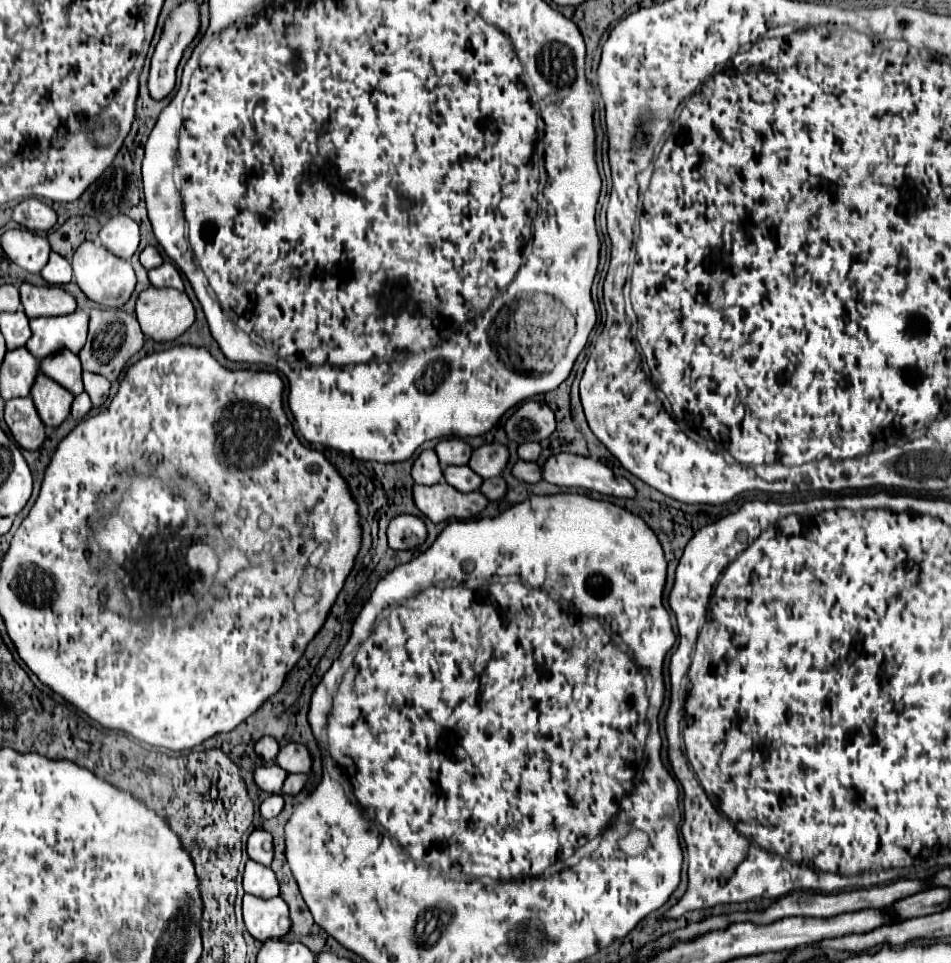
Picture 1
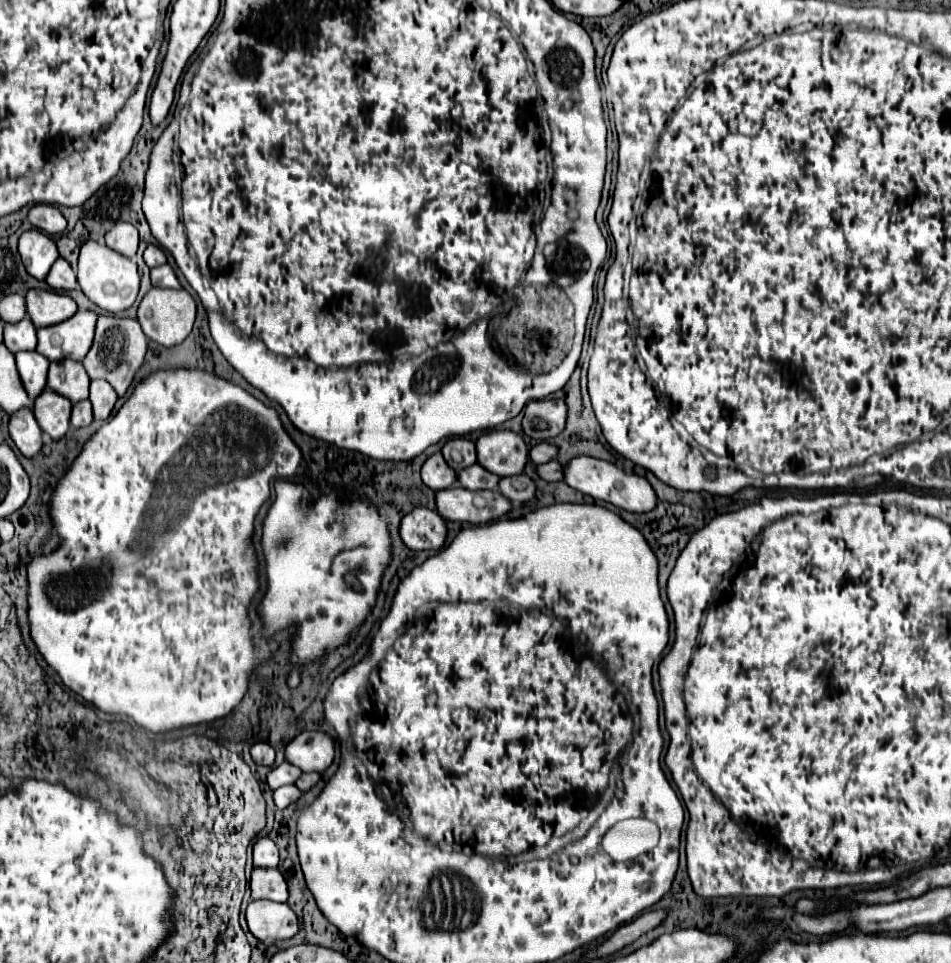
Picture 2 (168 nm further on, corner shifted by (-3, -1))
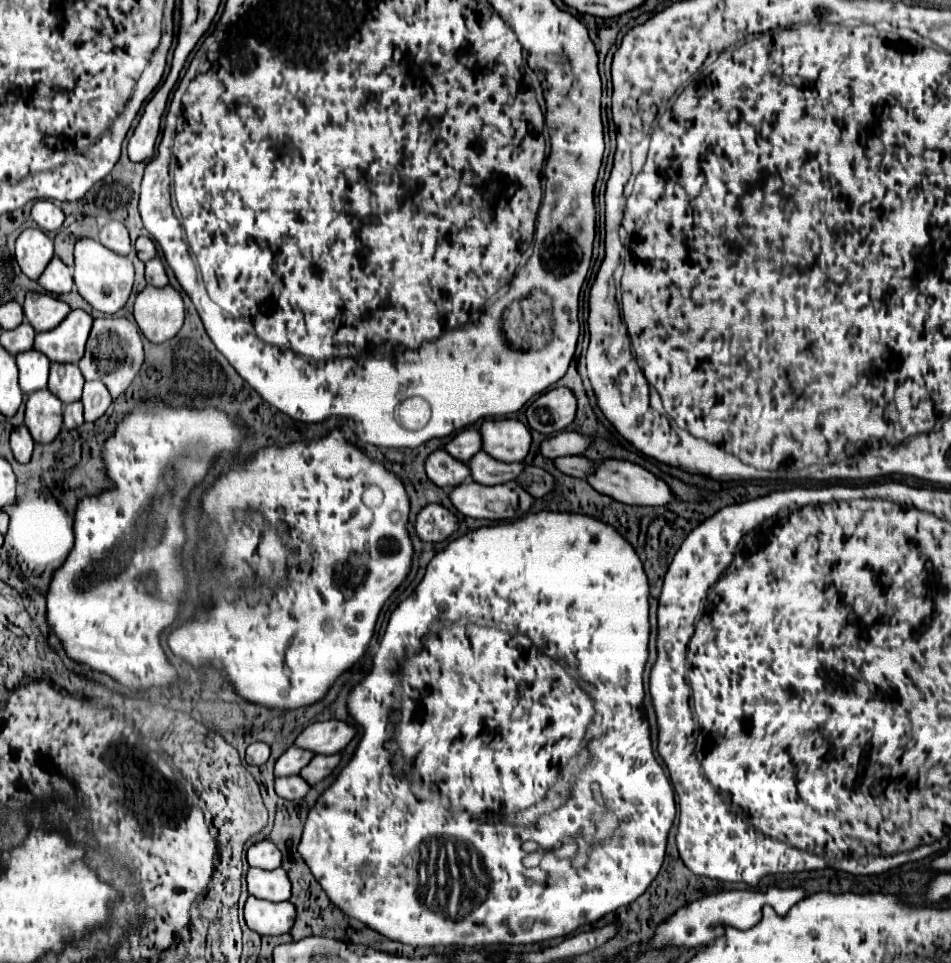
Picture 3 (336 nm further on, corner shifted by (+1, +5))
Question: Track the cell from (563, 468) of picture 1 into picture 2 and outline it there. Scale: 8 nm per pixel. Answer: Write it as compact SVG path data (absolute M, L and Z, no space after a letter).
M578 456L578 458L570 460L570 464L566 466L564 482L568 486L572 486L574 490L580 490L586 496L610 502L616 508L622 508L622 510L628 510L628 512L638 512L638 514L648 512L658 504L656 492L654 492L654 488L650 486L650 482L644 476L628 474L622 468L618 468L616 464L612 464L612 462L590 458L590 456Z

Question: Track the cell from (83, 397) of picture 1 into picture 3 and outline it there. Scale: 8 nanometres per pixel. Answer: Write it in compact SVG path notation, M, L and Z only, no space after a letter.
M72 402L64 406L64 426L68 430L82 426L84 416L82 416L82 402Z

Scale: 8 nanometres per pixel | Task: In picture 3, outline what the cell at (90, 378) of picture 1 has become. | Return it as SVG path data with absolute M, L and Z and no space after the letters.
M92 380L84 384L84 394L82 394L82 404L84 404L84 420L88 422L96 422L110 406L112 396L108 392L108 388L104 388L104 384L100 384L100 380Z

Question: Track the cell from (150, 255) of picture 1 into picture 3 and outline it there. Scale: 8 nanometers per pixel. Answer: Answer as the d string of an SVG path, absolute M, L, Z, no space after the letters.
M140 236L136 240L136 250L138 250L138 258L142 262L148 262L148 260L152 260L156 256L156 246L148 236Z

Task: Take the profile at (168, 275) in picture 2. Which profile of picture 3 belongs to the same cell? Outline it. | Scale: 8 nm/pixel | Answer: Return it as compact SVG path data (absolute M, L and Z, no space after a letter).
M160 258L146 262L146 282L152 286L166 286L168 284L168 276L166 276L166 270L164 270L164 264Z

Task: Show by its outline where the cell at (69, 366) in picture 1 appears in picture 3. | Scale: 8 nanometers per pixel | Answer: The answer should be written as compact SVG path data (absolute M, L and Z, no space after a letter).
M58 362L50 364L48 390L56 392L62 404L80 400L82 386L84 386L84 376L76 364L58 364Z

